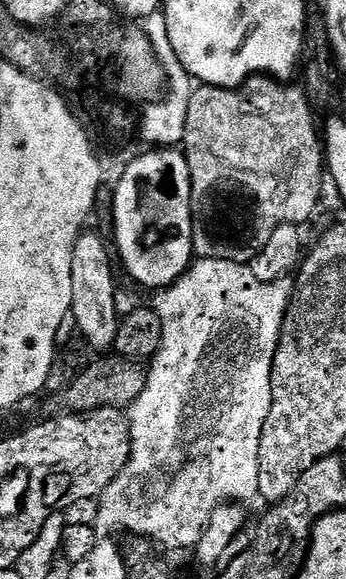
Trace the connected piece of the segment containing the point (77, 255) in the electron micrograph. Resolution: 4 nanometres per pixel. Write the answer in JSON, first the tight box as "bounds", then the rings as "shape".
{"bounds":[71,232,119,351],"shape":[[[82,232],[81,237],[73,245],[71,259],[71,295],[73,307],[71,316],[75,322],[76,332],[82,333],[97,351],[109,351],[113,348],[115,331],[119,320],[117,313],[117,289],[113,286],[114,262],[109,261],[103,239],[96,232]]]}

